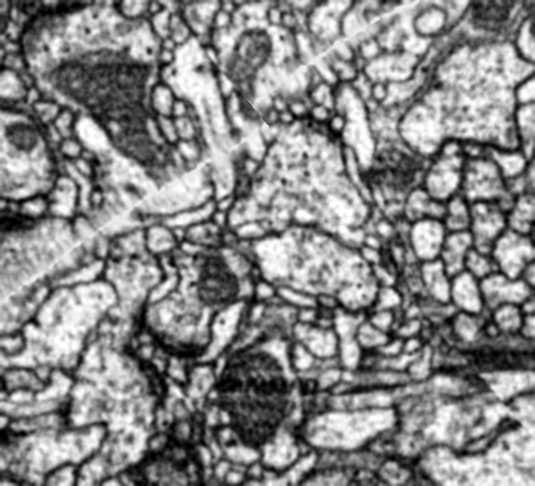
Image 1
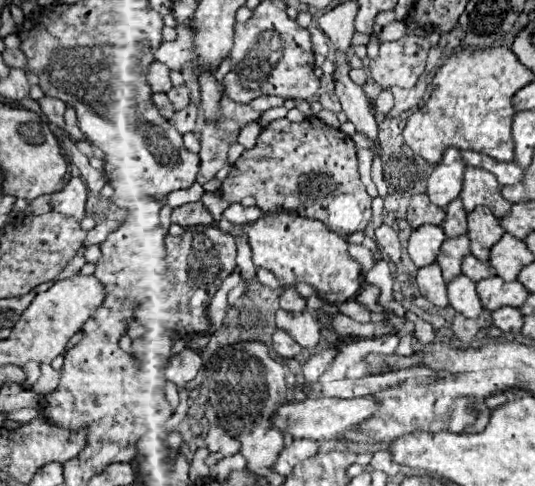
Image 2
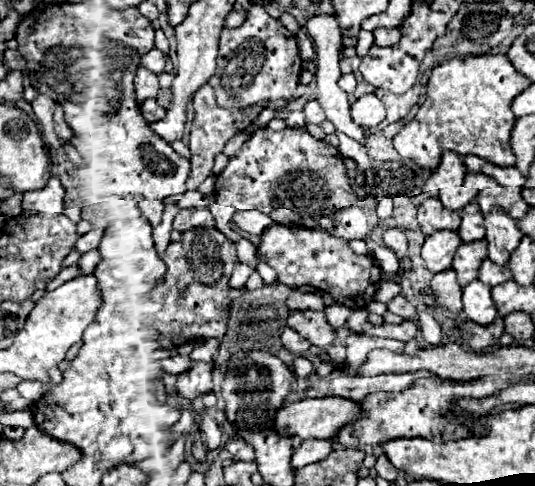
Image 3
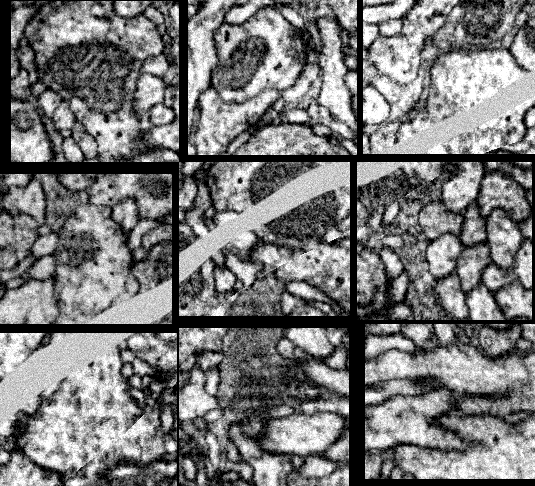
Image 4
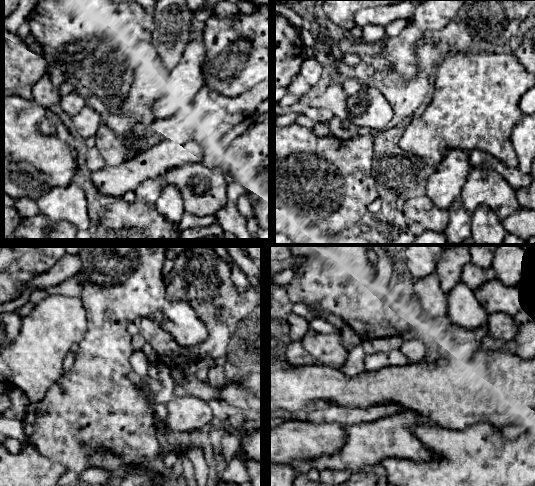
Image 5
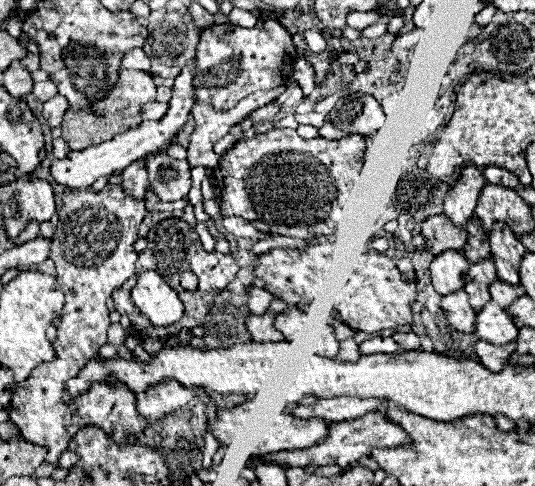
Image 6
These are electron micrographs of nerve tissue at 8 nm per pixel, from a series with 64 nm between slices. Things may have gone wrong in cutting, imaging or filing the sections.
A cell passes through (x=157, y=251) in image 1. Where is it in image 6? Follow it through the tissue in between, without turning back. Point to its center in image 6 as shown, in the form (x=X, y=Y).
(x=136, y=180)

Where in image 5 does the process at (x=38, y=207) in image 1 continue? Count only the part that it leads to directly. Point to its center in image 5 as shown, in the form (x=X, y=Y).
(x=27, y=207)

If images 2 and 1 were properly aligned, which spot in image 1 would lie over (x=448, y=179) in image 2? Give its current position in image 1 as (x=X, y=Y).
(x=448, y=174)

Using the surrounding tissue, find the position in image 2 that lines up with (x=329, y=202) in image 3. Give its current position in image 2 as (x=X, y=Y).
(x=345, y=193)

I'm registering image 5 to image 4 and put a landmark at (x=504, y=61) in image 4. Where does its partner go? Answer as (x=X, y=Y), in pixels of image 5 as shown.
(x=507, y=63)

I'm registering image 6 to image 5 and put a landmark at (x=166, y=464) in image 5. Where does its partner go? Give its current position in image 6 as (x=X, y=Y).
(x=154, y=446)

